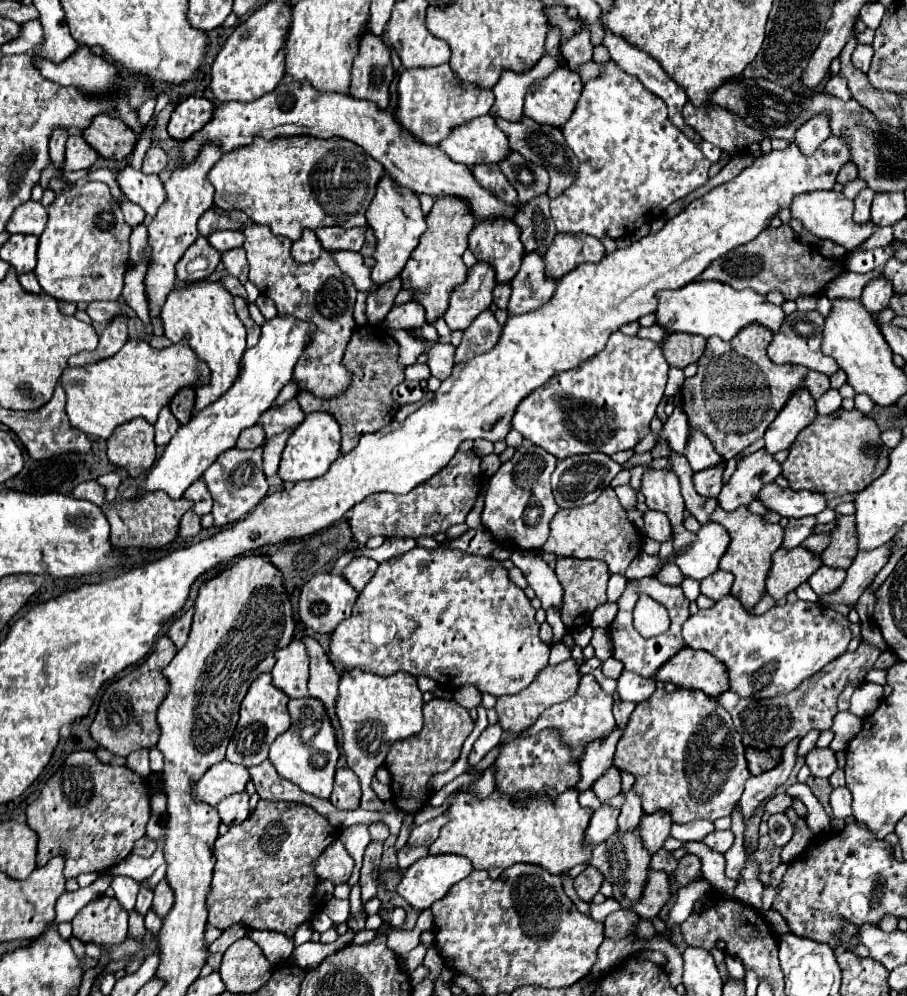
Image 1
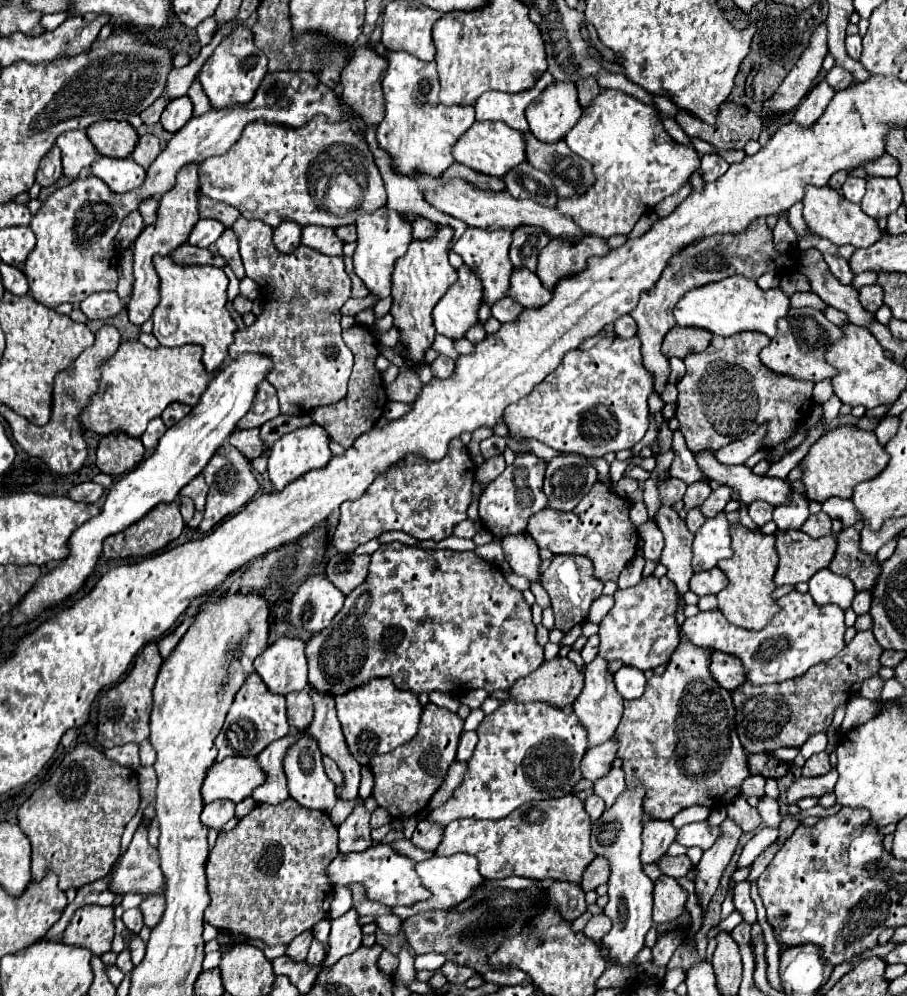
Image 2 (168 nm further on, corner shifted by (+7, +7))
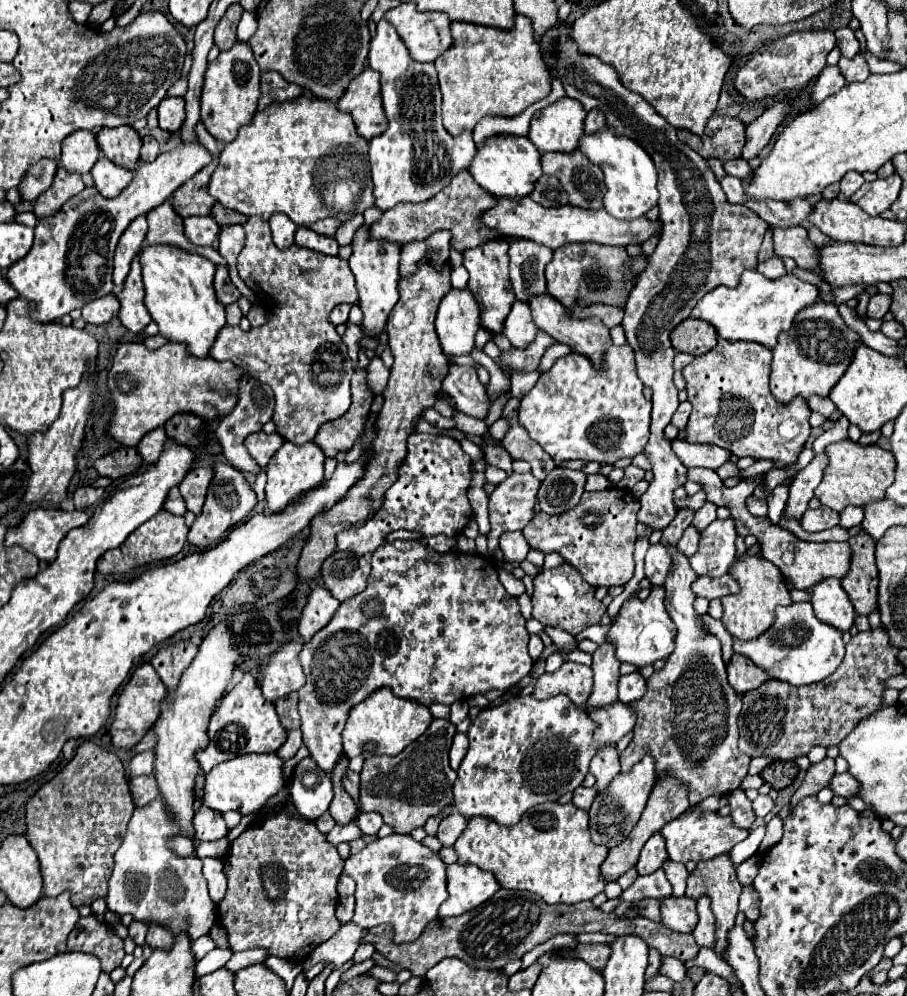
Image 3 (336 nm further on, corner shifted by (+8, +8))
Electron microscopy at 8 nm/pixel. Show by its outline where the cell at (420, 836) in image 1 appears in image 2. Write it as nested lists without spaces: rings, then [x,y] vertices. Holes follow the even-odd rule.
[[[503,702],[477,728],[479,742],[467,762],[467,774],[455,794],[427,818],[433,824],[449,824],[457,818],[501,820],[529,800],[561,798],[581,780],[581,758],[587,732],[569,710],[537,702]]]

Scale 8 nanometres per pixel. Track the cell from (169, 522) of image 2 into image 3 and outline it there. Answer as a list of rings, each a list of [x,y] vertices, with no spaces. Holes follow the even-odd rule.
[[[158,511],[152,519],[148,519],[148,523],[142,523],[140,529],[136,529],[118,549],[110,549],[106,551],[100,559],[98,559],[98,571],[108,575],[108,573],[128,573],[134,567],[142,567],[154,561],[164,561],[170,559],[174,555],[178,555],[186,543],[186,535],[188,535],[188,527],[184,525],[184,517],[176,517],[168,511]]]

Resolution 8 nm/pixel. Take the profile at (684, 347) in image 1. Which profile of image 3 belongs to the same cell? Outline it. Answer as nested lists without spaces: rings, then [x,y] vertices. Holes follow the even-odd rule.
[[[690,317],[672,331],[670,339],[676,351],[684,351],[690,355],[704,355],[716,345],[718,335],[710,323]]]

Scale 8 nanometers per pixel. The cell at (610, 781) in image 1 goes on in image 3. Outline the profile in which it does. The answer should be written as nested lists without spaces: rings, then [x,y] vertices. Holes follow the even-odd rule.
[[[622,701],[612,703],[612,707],[600,707],[600,711],[592,711],[588,717],[600,725],[596,729],[596,743],[600,747],[604,743],[616,743],[622,739],[628,731],[634,729],[636,723],[636,713],[628,703]]]

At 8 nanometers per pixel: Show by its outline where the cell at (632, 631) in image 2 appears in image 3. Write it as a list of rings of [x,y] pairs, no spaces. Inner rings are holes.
[[[652,587],[646,601],[640,601],[638,597],[634,597],[624,603],[606,639],[616,645],[616,657],[620,661],[632,663],[636,667],[644,667],[644,665],[652,665],[658,659],[666,659],[672,653],[674,635],[676,635],[674,623],[664,609],[664,589]]]

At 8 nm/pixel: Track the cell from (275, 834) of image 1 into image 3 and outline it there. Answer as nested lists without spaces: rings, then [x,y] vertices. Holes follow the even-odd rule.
[[[286,809],[272,813],[258,827],[248,827],[230,847],[224,863],[228,877],[228,891],[218,905],[218,919],[228,931],[230,949],[266,949],[268,955],[276,955],[290,961],[304,961],[318,945],[336,935],[340,921],[334,915],[338,905],[336,883],[342,873],[344,859],[336,847],[326,841],[326,835],[318,831],[316,823],[288,817]]]

